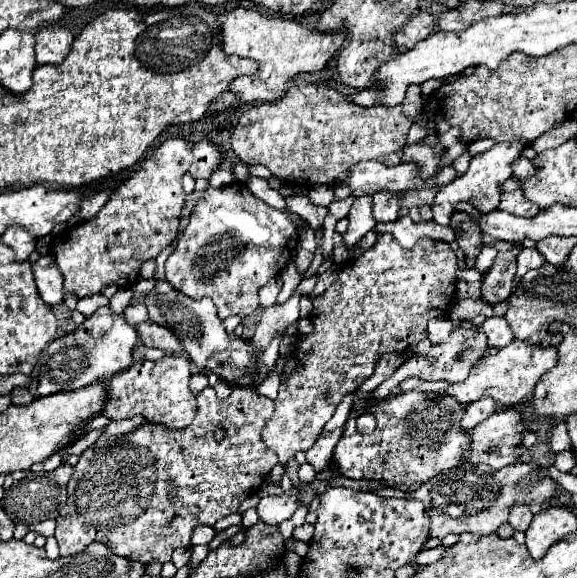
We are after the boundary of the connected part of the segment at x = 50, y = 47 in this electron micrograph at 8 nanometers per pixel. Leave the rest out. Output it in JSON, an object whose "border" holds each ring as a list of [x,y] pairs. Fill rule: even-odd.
{"border":[[[48,26],[36,32],[36,62],[38,64],[60,64],[70,48],[74,36],[64,26]]]}

